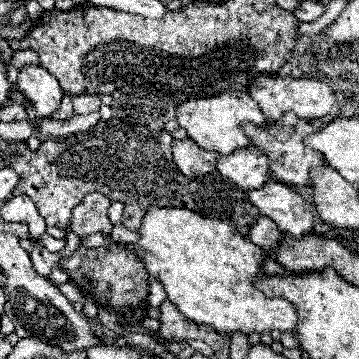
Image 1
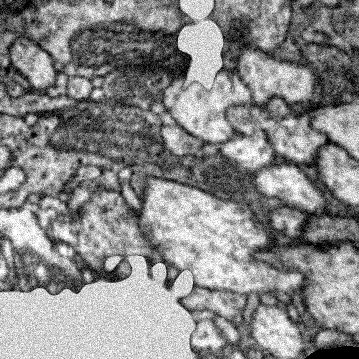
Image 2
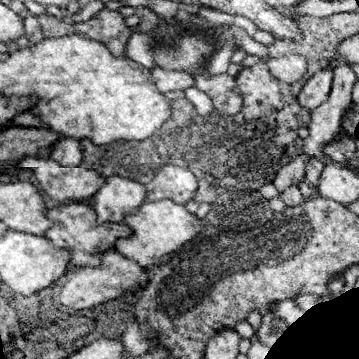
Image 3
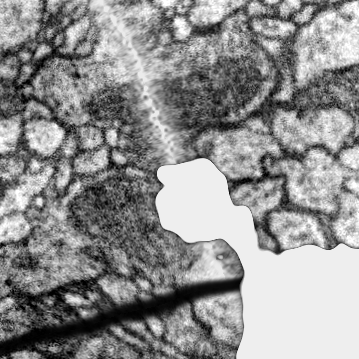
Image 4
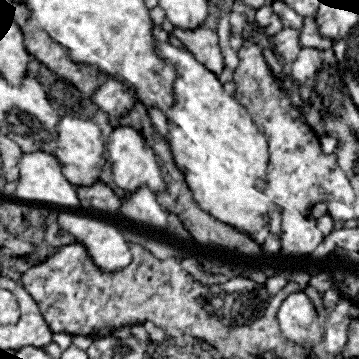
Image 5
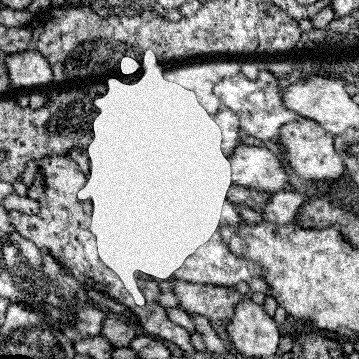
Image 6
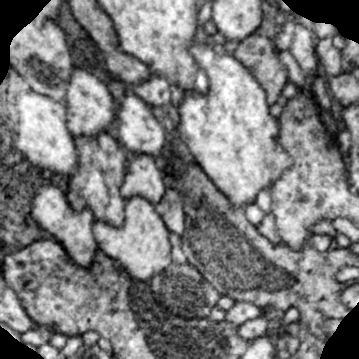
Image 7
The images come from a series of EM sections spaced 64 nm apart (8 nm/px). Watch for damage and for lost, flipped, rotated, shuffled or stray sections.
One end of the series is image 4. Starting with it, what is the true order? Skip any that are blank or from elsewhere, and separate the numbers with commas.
4, 3, 1, 2, 7, 6, 5

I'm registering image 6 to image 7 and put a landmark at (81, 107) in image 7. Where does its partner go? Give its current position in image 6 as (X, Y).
(325, 145)

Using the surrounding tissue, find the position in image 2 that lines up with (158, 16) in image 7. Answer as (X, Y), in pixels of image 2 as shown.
(336, 287)

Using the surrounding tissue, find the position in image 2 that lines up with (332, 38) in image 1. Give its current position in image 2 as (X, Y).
(320, 25)

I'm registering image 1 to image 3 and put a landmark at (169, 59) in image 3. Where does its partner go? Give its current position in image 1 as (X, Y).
(128, 269)

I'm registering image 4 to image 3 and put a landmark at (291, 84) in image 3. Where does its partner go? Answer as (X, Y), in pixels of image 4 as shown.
(28, 247)

